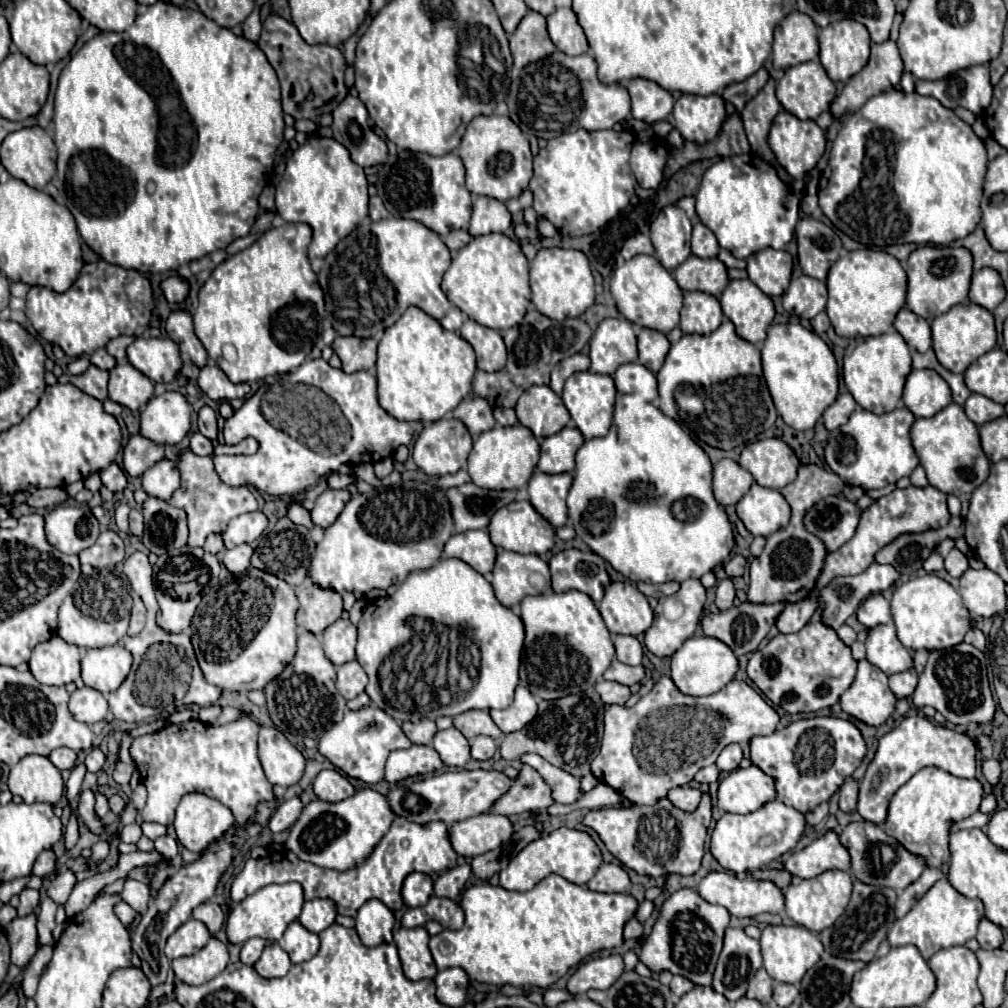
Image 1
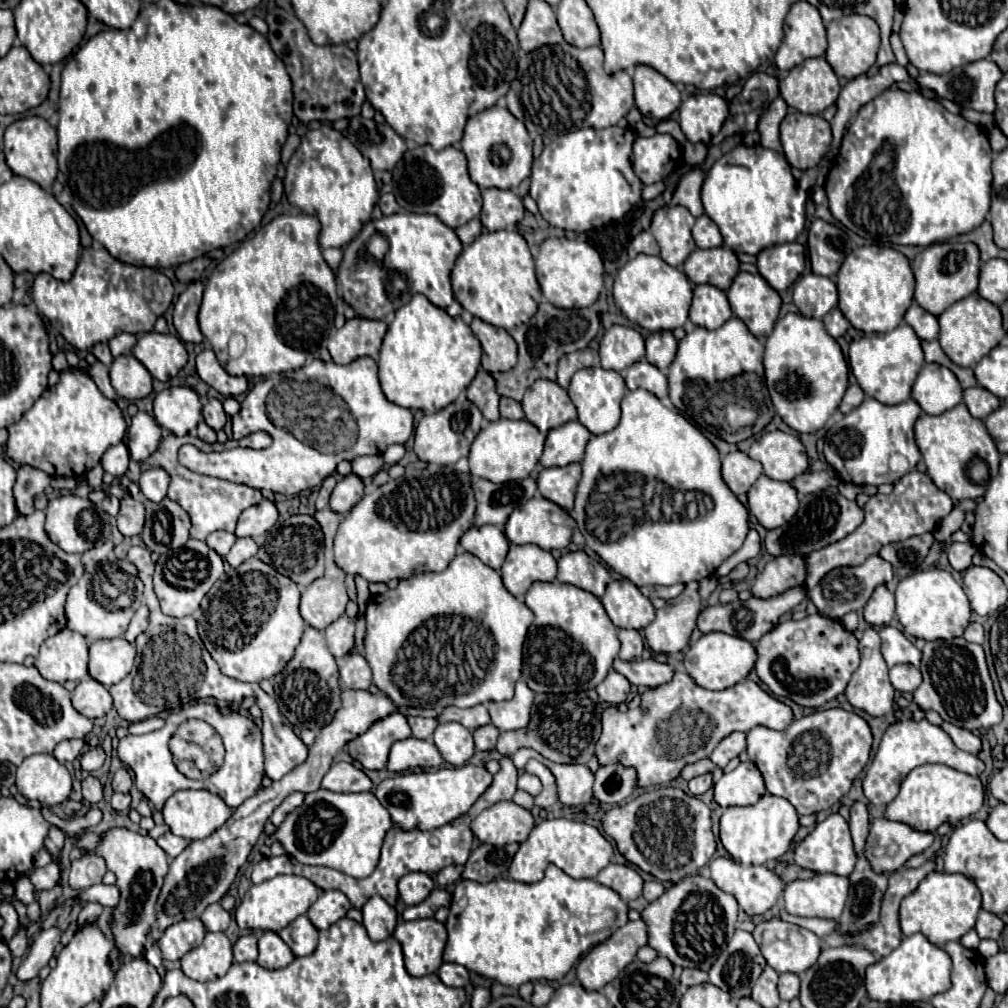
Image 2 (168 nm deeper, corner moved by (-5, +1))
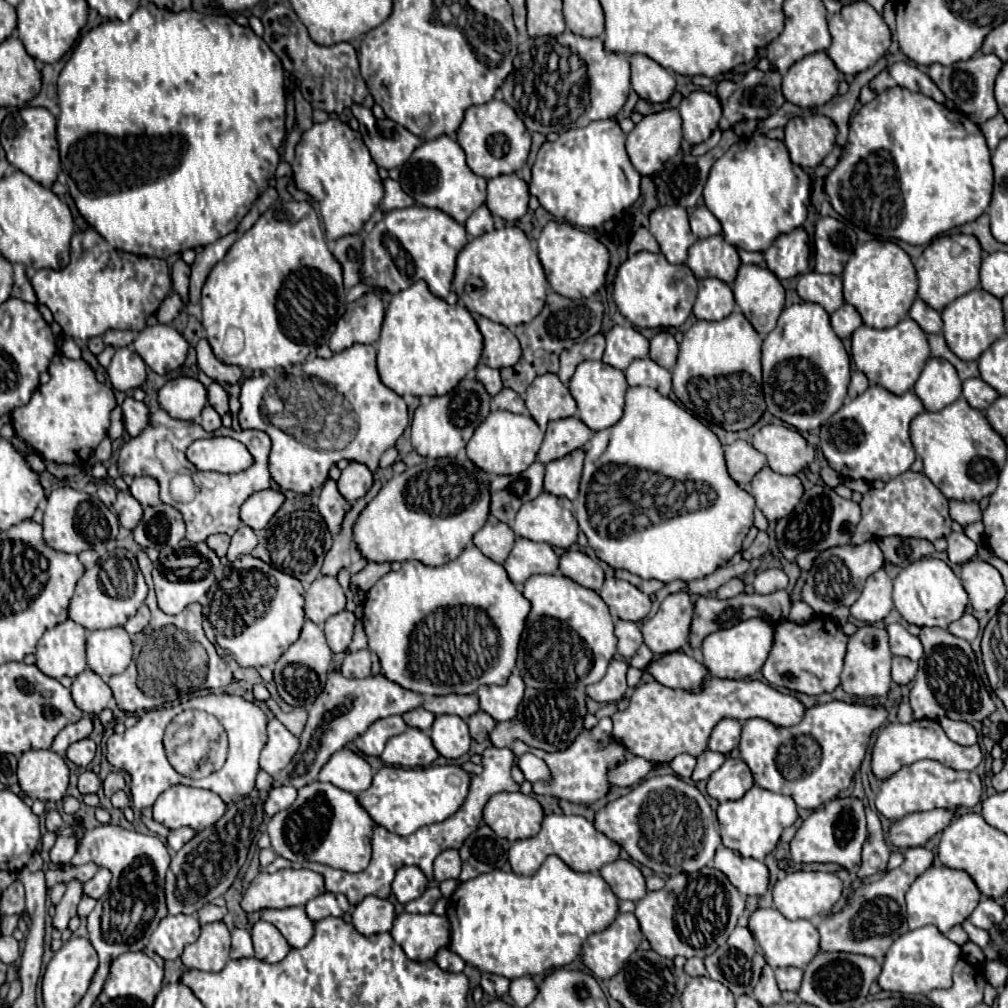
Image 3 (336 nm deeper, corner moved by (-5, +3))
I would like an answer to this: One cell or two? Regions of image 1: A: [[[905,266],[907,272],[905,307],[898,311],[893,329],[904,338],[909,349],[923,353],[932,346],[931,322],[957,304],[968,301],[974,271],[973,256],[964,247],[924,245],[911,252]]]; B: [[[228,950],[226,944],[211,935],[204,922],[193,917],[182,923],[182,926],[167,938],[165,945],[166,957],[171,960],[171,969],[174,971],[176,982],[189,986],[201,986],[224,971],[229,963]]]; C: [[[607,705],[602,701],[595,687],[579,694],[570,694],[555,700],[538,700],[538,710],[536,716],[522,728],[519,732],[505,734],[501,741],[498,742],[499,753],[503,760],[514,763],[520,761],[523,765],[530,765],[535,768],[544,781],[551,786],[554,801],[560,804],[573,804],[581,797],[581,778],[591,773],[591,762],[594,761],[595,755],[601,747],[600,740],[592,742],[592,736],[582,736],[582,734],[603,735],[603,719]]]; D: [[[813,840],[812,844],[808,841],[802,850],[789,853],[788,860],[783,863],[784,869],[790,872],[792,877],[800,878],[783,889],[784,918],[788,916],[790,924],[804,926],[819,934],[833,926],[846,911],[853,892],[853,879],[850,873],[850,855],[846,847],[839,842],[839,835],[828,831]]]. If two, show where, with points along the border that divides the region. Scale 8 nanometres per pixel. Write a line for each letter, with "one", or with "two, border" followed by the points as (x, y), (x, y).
A: two, border (905, 307), (908, 307), (930, 323)
B: two, border (213, 937), (194, 953), (181, 955), (171, 960)
C: two, border (519, 760), (525, 753), (537, 753), (580, 779)
D: two, border (849, 872), (841, 869), (831, 869), (809, 879), (800, 879)

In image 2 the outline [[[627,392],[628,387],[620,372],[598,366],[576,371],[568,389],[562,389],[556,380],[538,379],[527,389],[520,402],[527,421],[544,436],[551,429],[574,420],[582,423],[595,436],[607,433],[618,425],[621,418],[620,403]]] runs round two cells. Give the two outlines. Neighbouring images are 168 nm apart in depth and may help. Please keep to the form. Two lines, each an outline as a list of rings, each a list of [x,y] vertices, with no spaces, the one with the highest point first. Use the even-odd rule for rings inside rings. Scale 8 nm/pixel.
[[[600,366],[579,369],[571,378],[566,391],[575,404],[578,421],[589,429],[592,436],[607,433],[618,425],[621,418],[620,403],[628,392],[628,387],[620,372],[603,369]]]
[[[538,379],[527,389],[520,402],[527,421],[544,436],[551,429],[578,420],[575,404],[556,380]]]

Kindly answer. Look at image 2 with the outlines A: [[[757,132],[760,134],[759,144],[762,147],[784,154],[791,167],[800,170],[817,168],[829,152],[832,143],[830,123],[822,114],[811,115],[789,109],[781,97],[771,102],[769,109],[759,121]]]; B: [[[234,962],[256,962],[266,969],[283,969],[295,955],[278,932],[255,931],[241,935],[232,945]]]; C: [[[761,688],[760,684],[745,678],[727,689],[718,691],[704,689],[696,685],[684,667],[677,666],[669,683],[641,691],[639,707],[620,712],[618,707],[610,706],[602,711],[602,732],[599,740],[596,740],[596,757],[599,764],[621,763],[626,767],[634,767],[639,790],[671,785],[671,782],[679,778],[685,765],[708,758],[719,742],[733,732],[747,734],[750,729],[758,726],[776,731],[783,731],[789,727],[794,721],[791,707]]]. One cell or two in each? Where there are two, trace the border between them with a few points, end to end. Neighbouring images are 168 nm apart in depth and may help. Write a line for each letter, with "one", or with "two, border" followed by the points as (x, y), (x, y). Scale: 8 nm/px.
A: two, border (789, 109), (779, 123), (779, 139), (782, 152)
B: two, border (257, 931), (257, 946), (256, 961)
C: one

